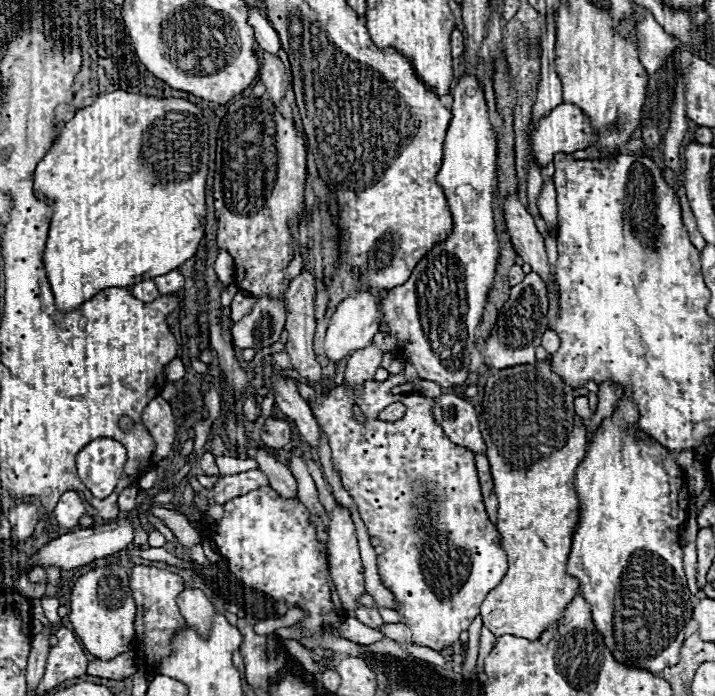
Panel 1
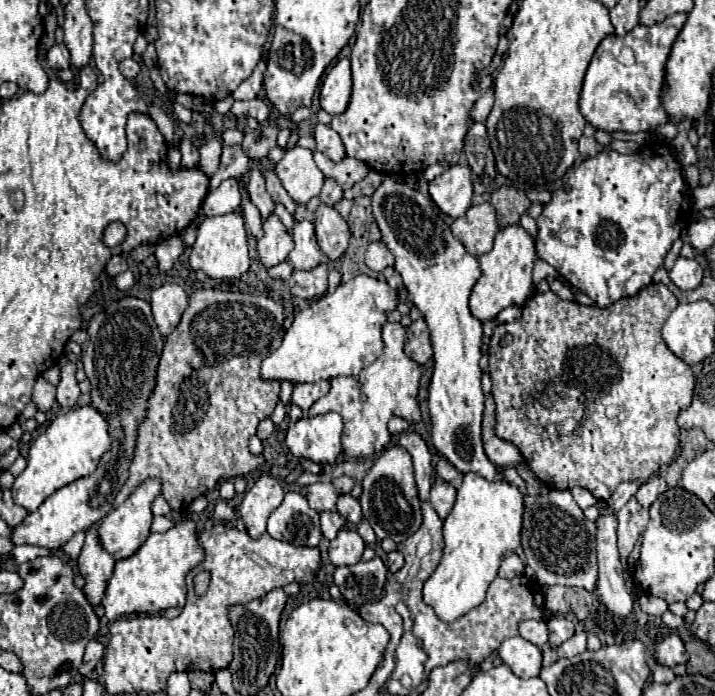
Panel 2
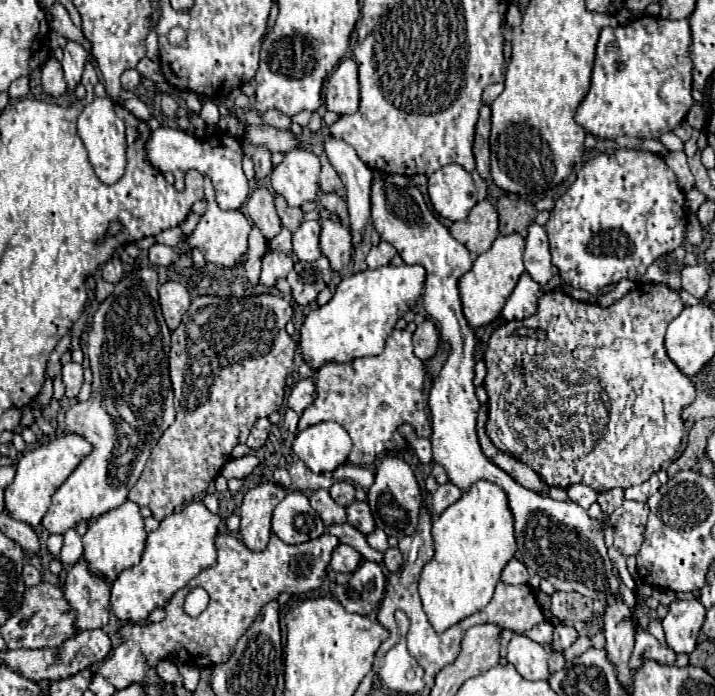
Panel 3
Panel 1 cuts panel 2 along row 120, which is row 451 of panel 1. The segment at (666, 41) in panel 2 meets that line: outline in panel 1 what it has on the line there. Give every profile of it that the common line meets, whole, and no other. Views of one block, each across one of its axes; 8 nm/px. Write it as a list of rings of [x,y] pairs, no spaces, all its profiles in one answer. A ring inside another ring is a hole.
[[[624,398],[616,406],[614,416],[602,420],[600,428],[594,432],[594,438],[592,438],[592,442],[588,446],[588,452],[586,452],[584,460],[580,462],[580,466],[576,470],[574,484],[576,484],[576,494],[578,494],[578,502],[580,502],[580,514],[578,514],[578,524],[576,524],[574,538],[572,538],[572,550],[570,550],[570,558],[568,558],[568,574],[574,576],[580,582],[580,594],[590,604],[594,628],[600,632],[600,636],[602,636],[604,644],[608,646],[608,650],[612,652],[612,656],[620,664],[626,664],[626,666],[632,666],[632,668],[638,668],[638,670],[646,670],[646,672],[652,672],[652,674],[660,674],[664,668],[670,668],[670,666],[678,664],[680,648],[682,648],[682,642],[684,642],[684,630],[682,628],[692,618],[692,602],[688,598],[690,594],[688,594],[688,588],[686,588],[686,574],[684,574],[684,568],[682,568],[682,548],[680,548],[680,542],[678,542],[680,526],[686,520],[688,490],[684,486],[682,470],[678,468],[674,456],[666,448],[662,448],[660,444],[650,446],[644,438],[634,438],[632,436],[632,432],[640,432],[636,428],[636,420],[638,420],[636,406],[628,398]]]

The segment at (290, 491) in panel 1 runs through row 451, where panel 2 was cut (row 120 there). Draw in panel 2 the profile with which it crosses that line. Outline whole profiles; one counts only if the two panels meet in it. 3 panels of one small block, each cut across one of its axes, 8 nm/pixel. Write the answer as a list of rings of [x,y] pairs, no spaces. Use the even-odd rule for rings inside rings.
[[[254,98],[254,100],[248,100],[248,102],[234,102],[230,114],[234,118],[242,118],[242,116],[248,118],[248,116],[252,116],[252,118],[256,118],[262,124],[262,122],[268,120],[270,110],[268,110],[268,106],[260,98]]]

